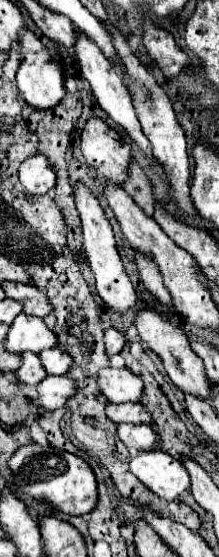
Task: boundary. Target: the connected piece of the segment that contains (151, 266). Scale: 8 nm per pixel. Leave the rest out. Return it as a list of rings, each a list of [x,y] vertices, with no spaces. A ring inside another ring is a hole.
[[[135,251],[133,253],[135,255],[135,263],[137,263],[137,267],[139,267],[139,273],[141,273],[141,281],[143,281],[143,285],[161,301],[161,303],[171,303],[171,295],[165,291],[165,287],[163,287],[163,281],[161,281],[161,275],[159,275],[159,271],[157,271],[157,265],[151,261],[151,259],[147,259],[143,253],[139,253],[139,251]]]

